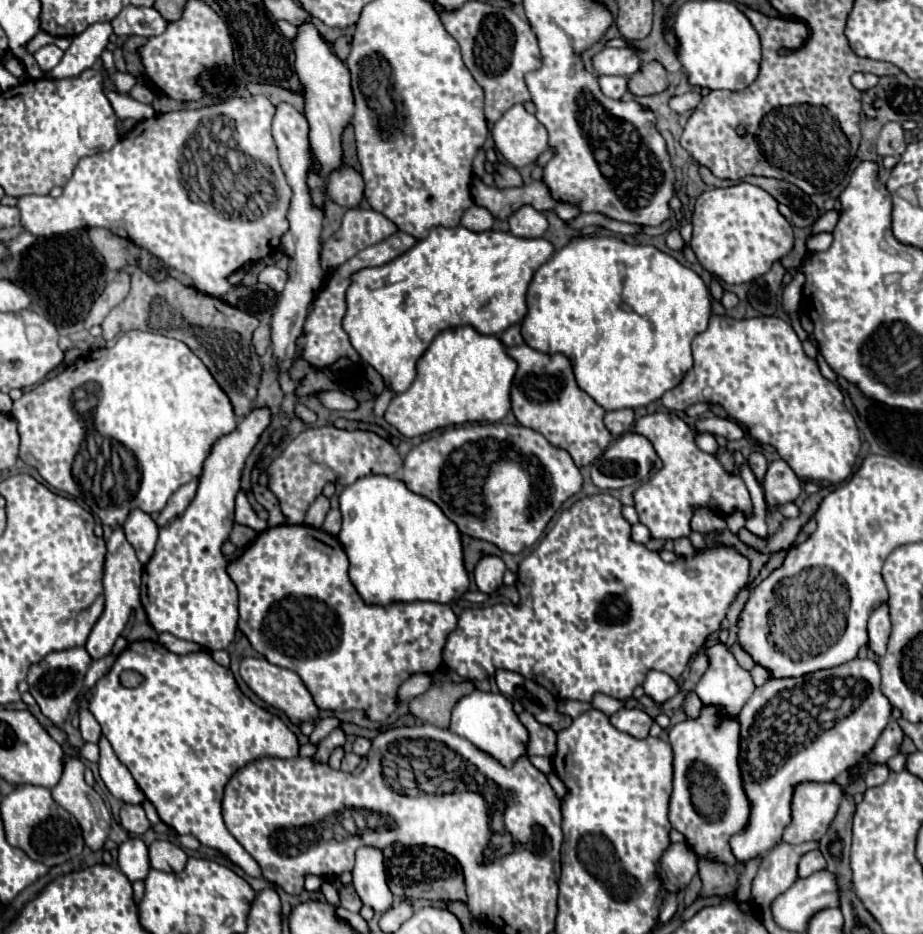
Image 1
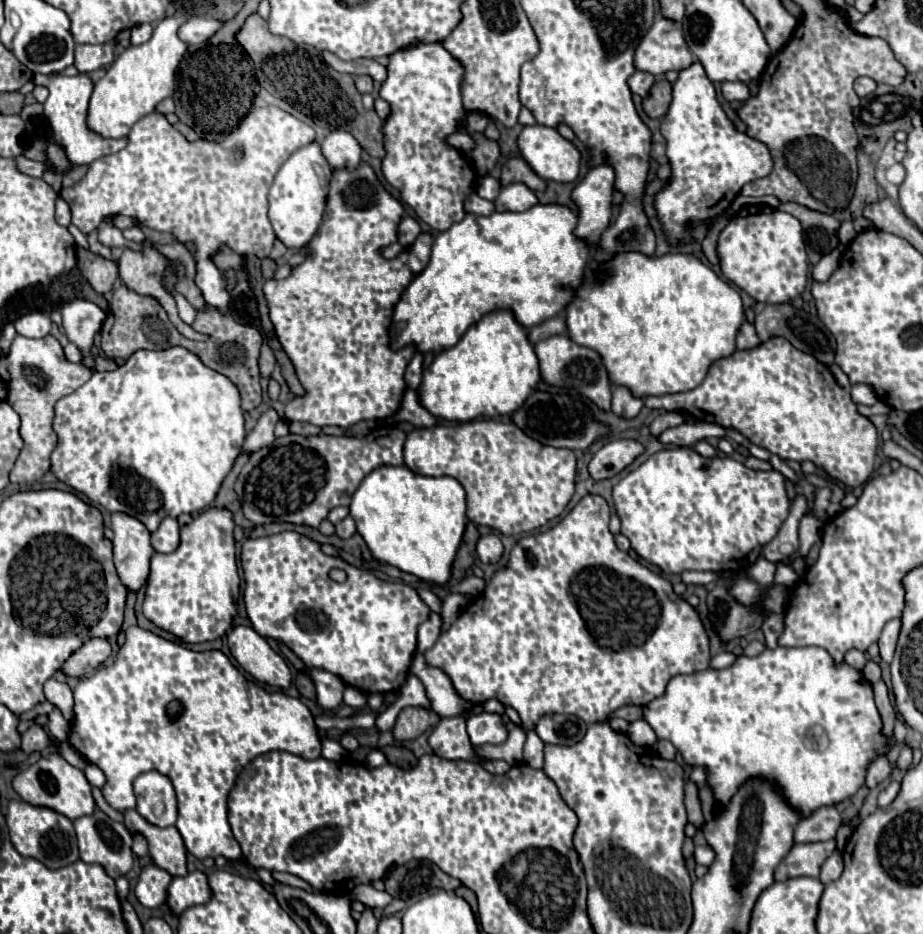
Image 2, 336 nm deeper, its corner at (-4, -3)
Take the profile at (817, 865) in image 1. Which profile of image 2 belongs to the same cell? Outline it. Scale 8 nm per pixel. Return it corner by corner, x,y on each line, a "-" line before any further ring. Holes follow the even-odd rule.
836,850
836,852
824,862
822,872
820,872
820,882
822,882
822,884
828,884
828,882
838,880
840,874
842,874
842,870
844,870
842,854
840,854
840,850

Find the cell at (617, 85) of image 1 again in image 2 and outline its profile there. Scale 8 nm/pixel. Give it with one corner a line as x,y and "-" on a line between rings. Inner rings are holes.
636,72
630,80
628,80
628,84
630,84
630,90
634,92
634,94
638,94
638,96
646,96
648,92
650,92
650,88
652,88
652,84
654,84
654,76
652,74
648,74
648,72

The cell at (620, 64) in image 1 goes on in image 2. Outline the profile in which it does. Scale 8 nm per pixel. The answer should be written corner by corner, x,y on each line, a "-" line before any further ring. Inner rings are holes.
658,16
654,26
636,48
634,64
638,70
650,72
654,76
666,74
668,70
680,72
690,68
694,64
694,56
686,46
680,24

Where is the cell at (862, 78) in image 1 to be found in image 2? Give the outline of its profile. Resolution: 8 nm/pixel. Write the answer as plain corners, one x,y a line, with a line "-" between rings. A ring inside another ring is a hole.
858,78
854,82
854,90
856,90
856,94
860,98
864,98
864,96
868,96
868,94
872,94
876,90
876,82
872,78

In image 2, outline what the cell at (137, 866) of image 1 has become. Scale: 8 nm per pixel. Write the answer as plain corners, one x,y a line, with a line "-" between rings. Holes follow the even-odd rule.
146,866
140,874
138,886
136,886
136,898
146,908
160,908
166,902
166,890
172,876
158,866

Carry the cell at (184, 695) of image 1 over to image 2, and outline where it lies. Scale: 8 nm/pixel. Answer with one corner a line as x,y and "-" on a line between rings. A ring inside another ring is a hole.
130,626
124,634
126,642
118,650
116,662
82,678
74,688
74,720
68,732
70,746
104,772
106,784
102,786
102,794
118,812
134,808
132,782
136,776
148,770
158,770
168,776
178,796
176,828
188,852
198,860
216,856
240,860
240,844
228,824
228,792
240,770
264,752
284,750
302,758
320,758
320,736
310,710
298,698
286,696
284,692
266,692
254,682
248,682
220,650
194,652
140,626
-
172,700
182,700
184,704
184,712
176,720
170,720
166,714
166,706

